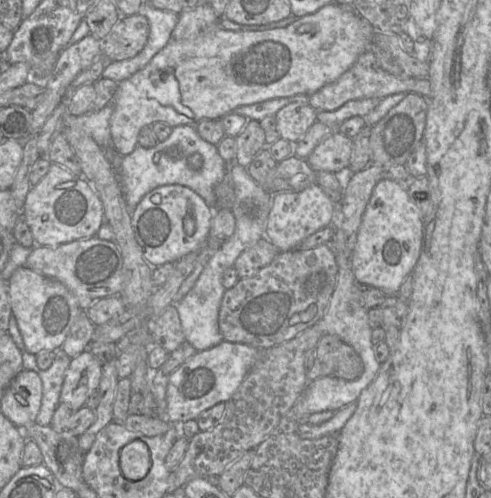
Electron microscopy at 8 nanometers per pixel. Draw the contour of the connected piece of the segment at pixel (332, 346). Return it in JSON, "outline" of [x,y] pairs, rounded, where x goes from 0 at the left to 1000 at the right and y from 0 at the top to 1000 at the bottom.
{"outline":[[[660,671],[644,697],[640,731],[625,745],[625,763],[650,757],[686,757],[705,765],[723,765],[739,749],[739,729],[729,709],[690,677]]]}

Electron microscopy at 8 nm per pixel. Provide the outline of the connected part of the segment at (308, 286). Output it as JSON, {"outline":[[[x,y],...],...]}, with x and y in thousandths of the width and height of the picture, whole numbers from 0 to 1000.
{"outline":[[[668,490],[570,510],[527,546],[462,580],[446,624],[446,661],[464,687],[544,703],[589,685],[656,641],[682,582],[684,512]]]}

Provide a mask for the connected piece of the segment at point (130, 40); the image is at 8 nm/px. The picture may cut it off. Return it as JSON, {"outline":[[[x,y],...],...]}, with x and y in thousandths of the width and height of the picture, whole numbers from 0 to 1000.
{"outline":[[[293,30],[248,32],[208,84],[210,110],[220,122],[251,122],[281,110],[305,66]]]}

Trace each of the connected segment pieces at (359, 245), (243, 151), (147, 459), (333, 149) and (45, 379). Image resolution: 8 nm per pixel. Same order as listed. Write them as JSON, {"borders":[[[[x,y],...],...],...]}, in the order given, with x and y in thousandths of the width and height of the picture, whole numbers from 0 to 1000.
{"borders":[[[[794,359],[774,361],[764,371],[739,428],[715,514],[727,566],[772,578],[788,594],[811,592],[819,566],[839,548],[859,498],[859,426],[835,400],[827,380]]],[[[505,241],[479,279],[479,325],[497,337],[503,337],[517,315],[542,295],[540,269],[523,241]]],[[[285,882],[257,892],[244,906],[248,954],[265,966],[291,962],[303,948],[310,924],[301,894]]],[[[680,263],[642,295],[623,321],[642,343],[682,347],[711,333],[717,293],[717,277]]],[[[26,633],[20,637],[14,667],[45,709],[47,739],[51,743],[71,745],[84,759],[88,791],[84,817],[71,849],[84,855],[98,855],[104,849],[114,819],[122,811],[126,773],[147,719],[126,701],[118,701],[112,705],[112,719],[104,735],[94,743],[84,743],[75,733],[73,713],[53,703],[33,641]]]]}

